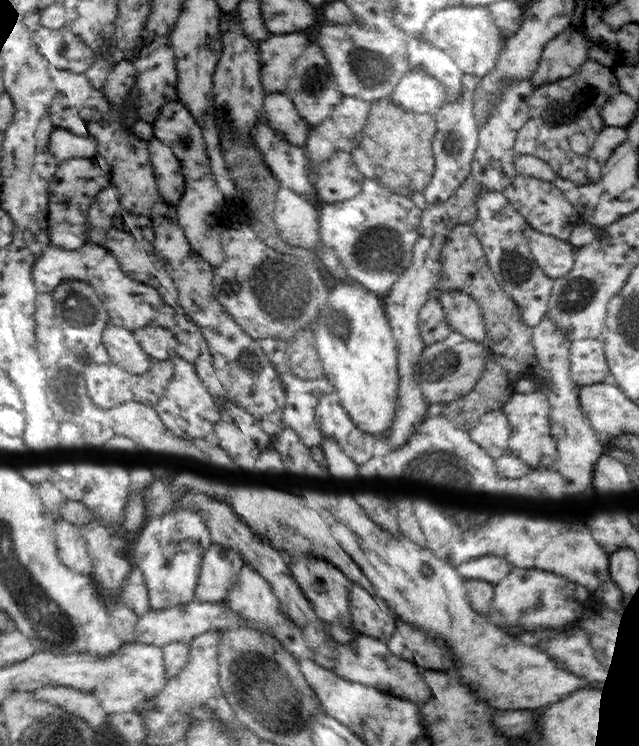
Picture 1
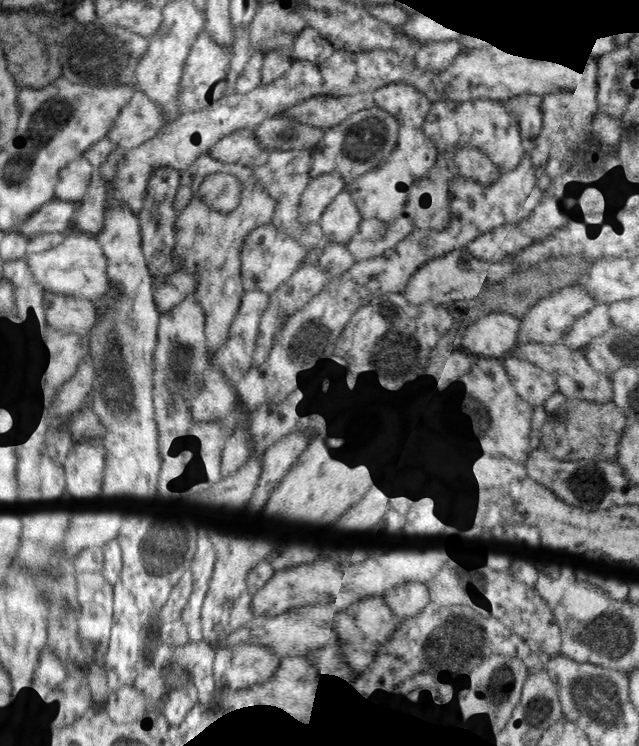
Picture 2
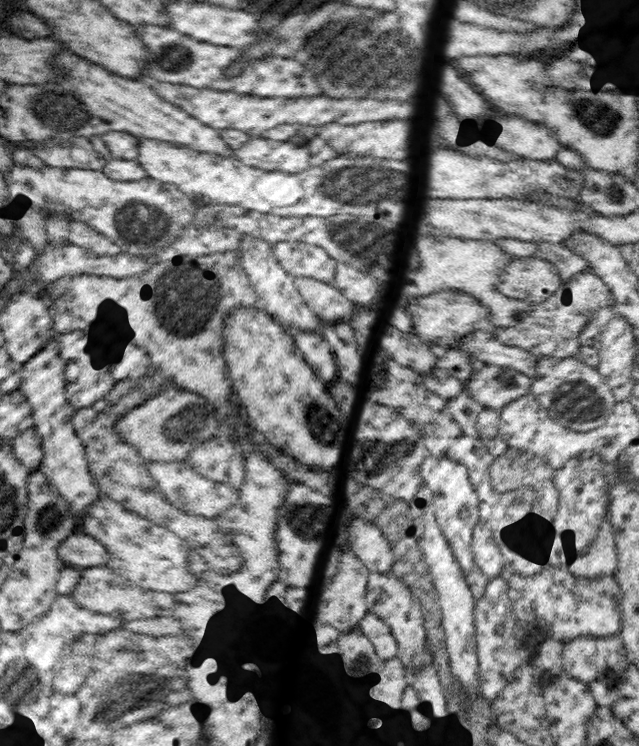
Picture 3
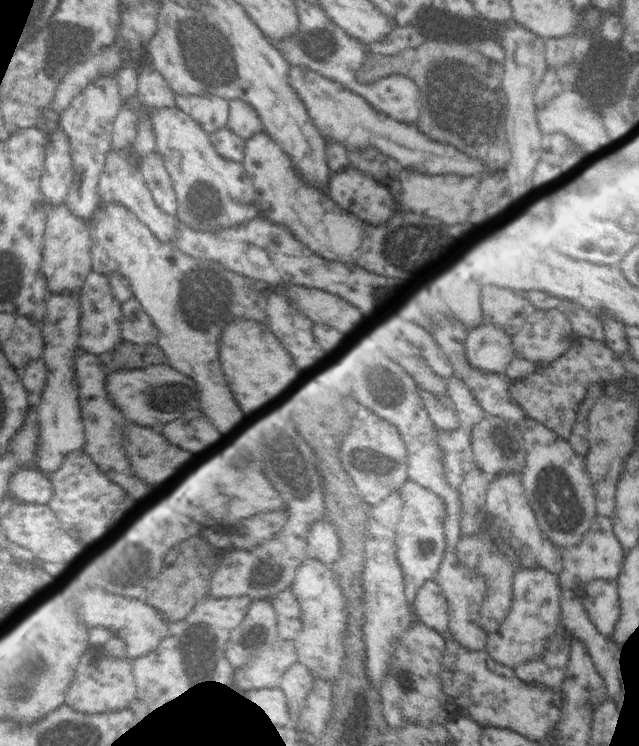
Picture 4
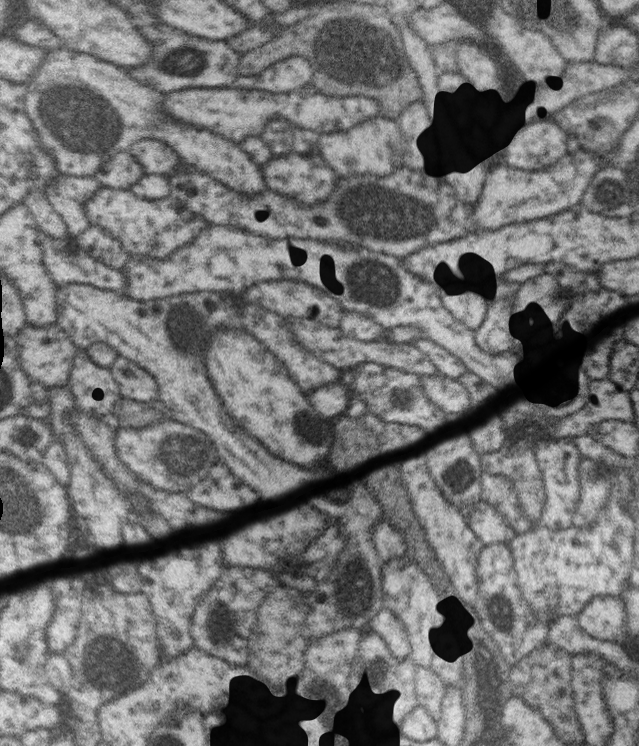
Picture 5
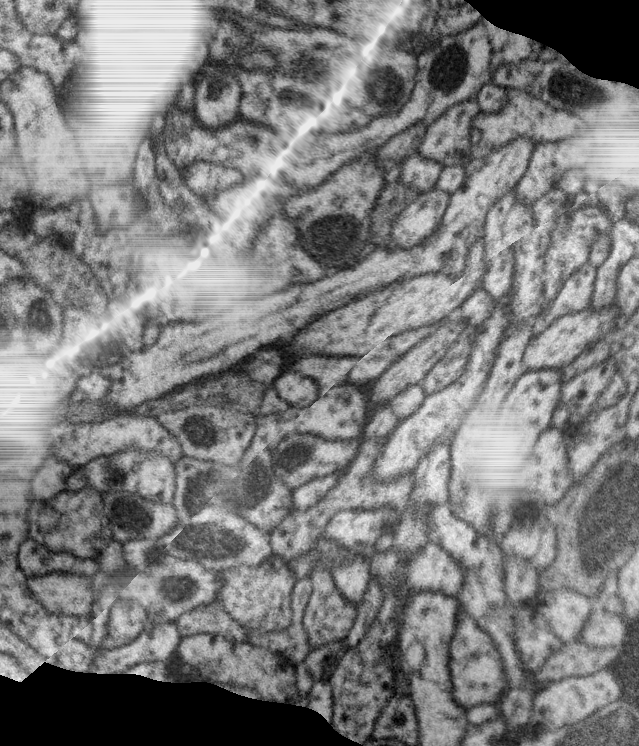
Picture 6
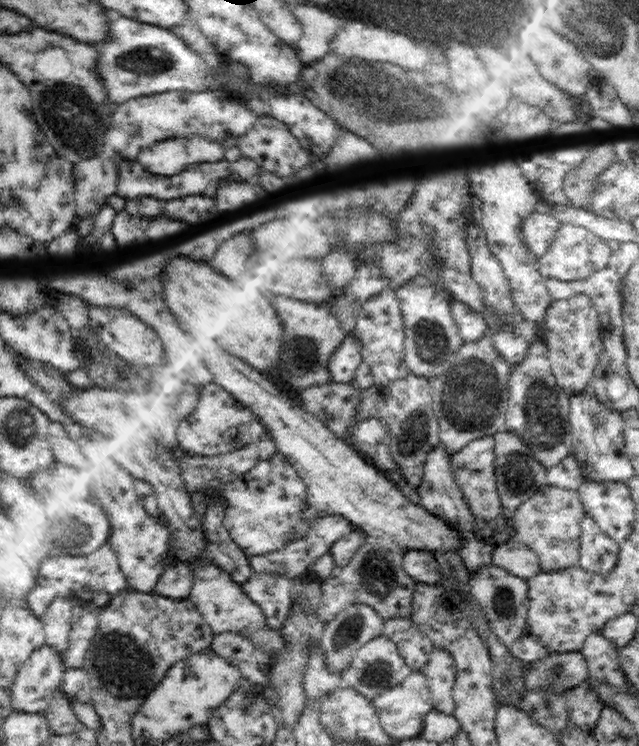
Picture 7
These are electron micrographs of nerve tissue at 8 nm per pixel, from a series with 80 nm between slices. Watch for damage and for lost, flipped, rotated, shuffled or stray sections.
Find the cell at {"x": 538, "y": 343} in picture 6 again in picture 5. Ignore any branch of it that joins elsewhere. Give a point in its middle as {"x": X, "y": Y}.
{"x": 81, "y": 108}

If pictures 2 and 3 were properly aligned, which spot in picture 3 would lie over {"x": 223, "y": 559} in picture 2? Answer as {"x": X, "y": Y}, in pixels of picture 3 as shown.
{"x": 128, "y": 290}

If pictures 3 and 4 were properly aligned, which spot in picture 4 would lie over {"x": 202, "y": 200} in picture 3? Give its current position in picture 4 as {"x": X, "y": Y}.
{"x": 263, "y": 212}

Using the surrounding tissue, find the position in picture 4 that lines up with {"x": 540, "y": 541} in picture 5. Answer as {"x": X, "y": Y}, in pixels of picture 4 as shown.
{"x": 477, "y": 658}

